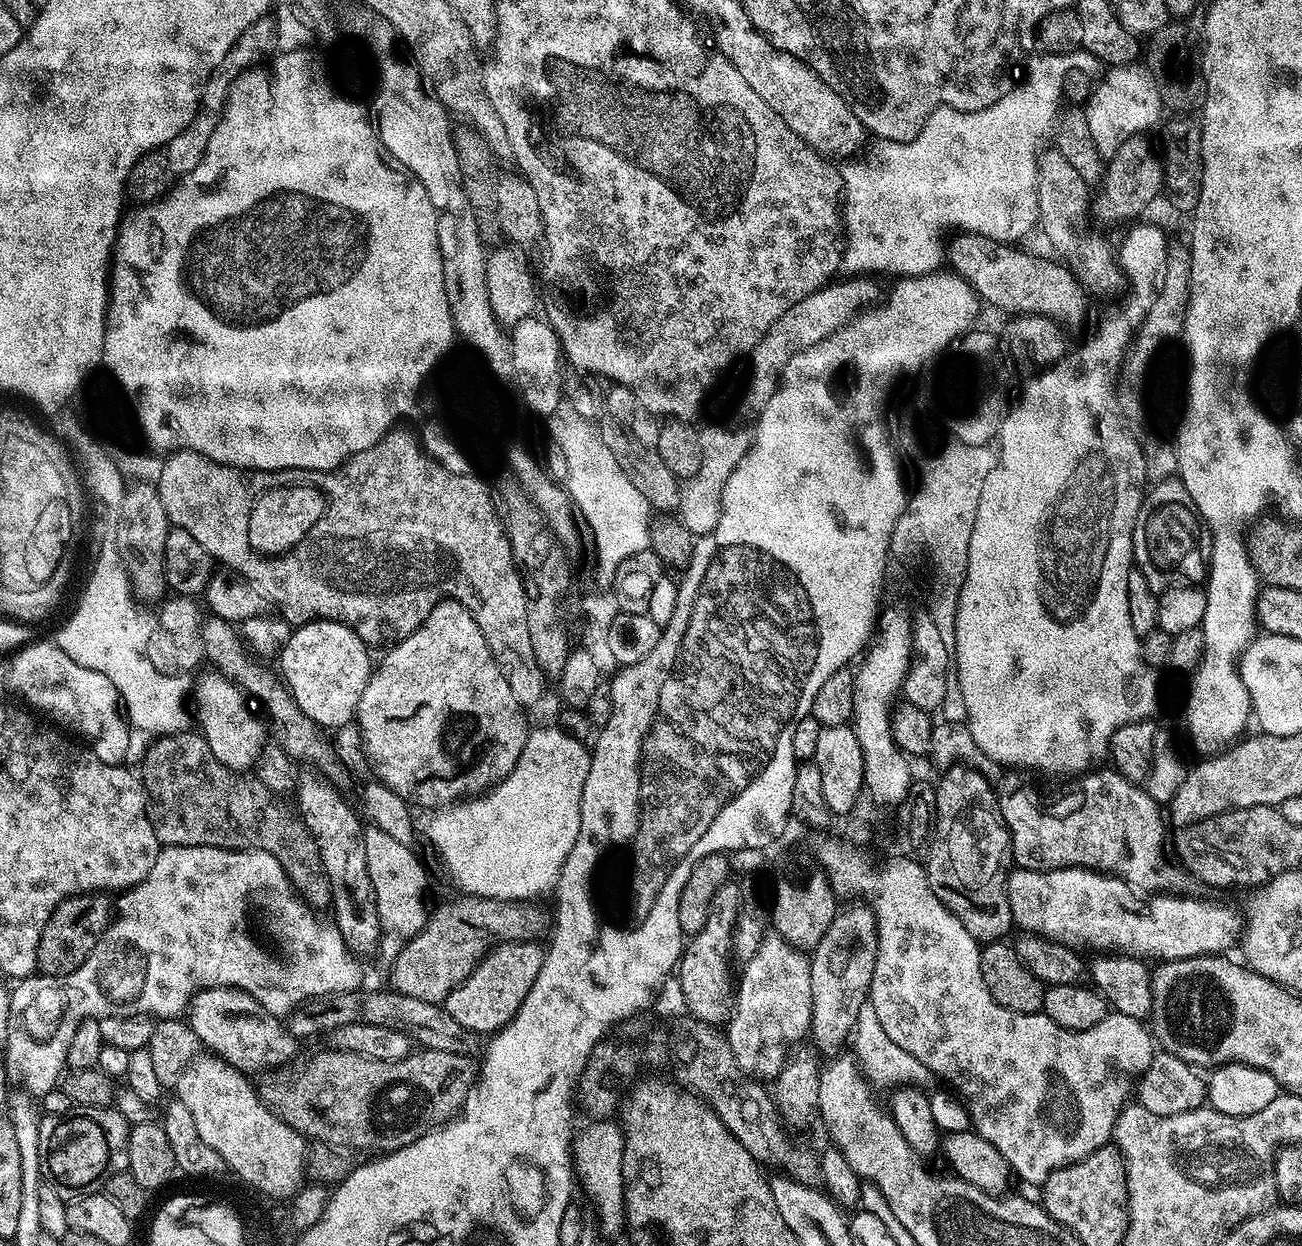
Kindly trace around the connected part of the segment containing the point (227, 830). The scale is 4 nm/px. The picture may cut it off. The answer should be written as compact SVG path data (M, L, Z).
M187 730L180 733L174 733L172 736L161 736L152 741L148 749L145 750L143 759L138 764L138 775L144 784L144 792L148 796L148 817L150 818L150 826L154 826L154 834L158 838L158 842L165 848L173 848L174 846L214 846L215 848L229 848L233 852L248 852L250 849L262 850L266 854L270 854L274 858L278 858L278 866L282 866L282 870L288 875L288 881L295 888L297 896L305 900L314 910L327 909L332 903L332 883L326 874L326 866L322 866L322 854L318 850L318 842L310 834L310 830L305 826L304 821L291 807L287 808L283 804L281 797L273 792L262 782L258 782L255 774L249 774L247 771L236 772L230 766L222 766L222 762L218 762L218 758L214 758L214 754L210 750L210 746L199 731Z

